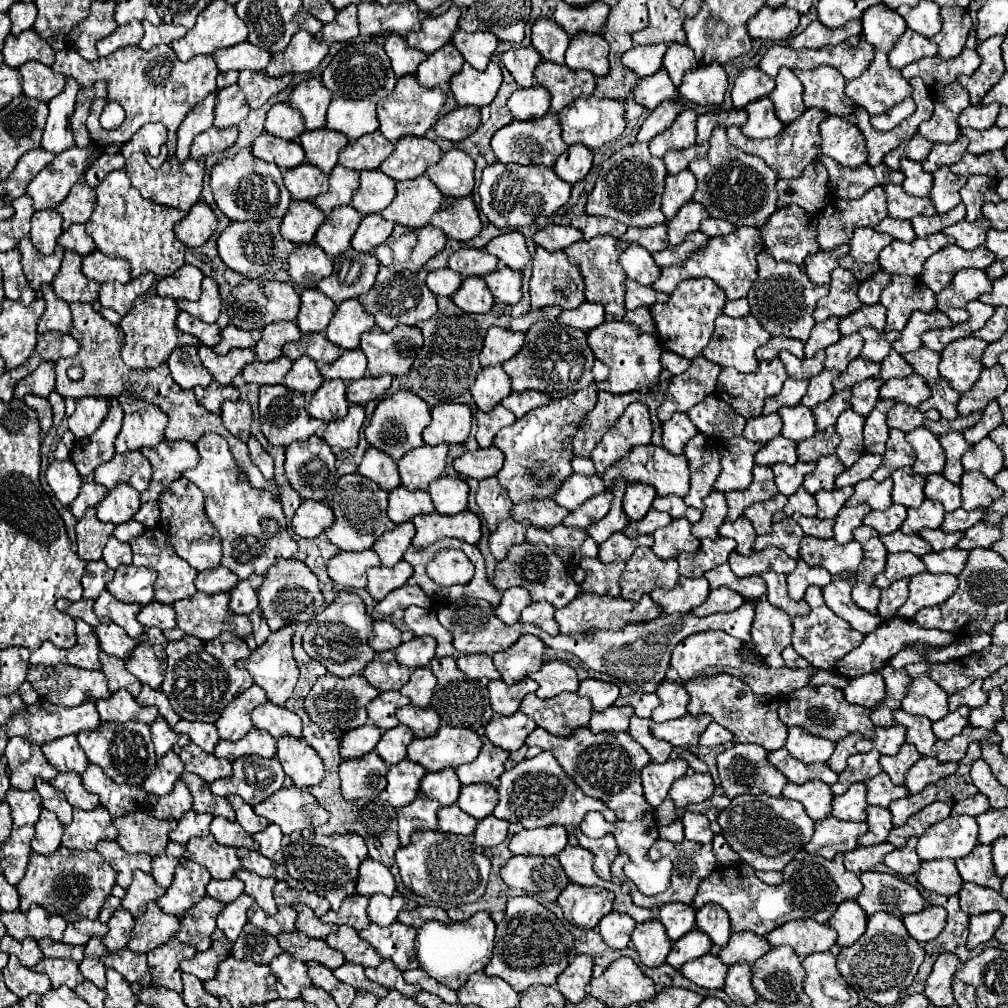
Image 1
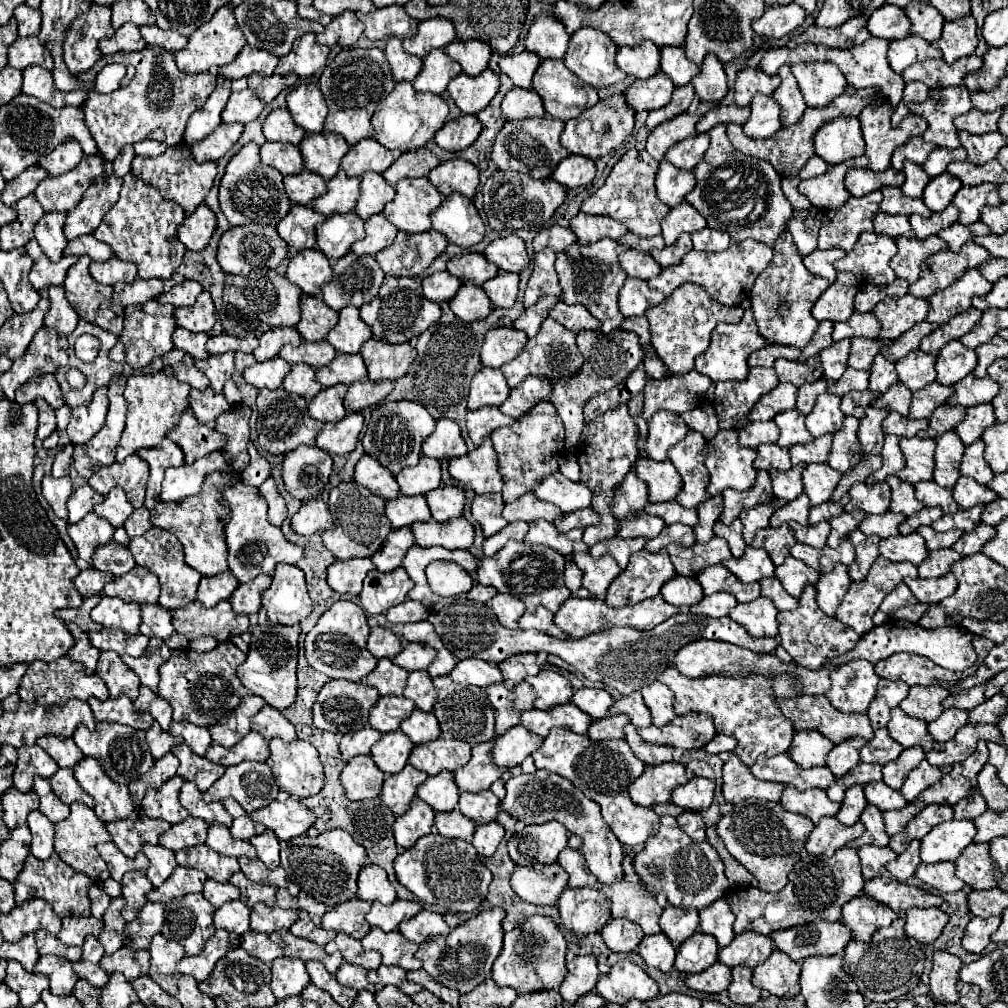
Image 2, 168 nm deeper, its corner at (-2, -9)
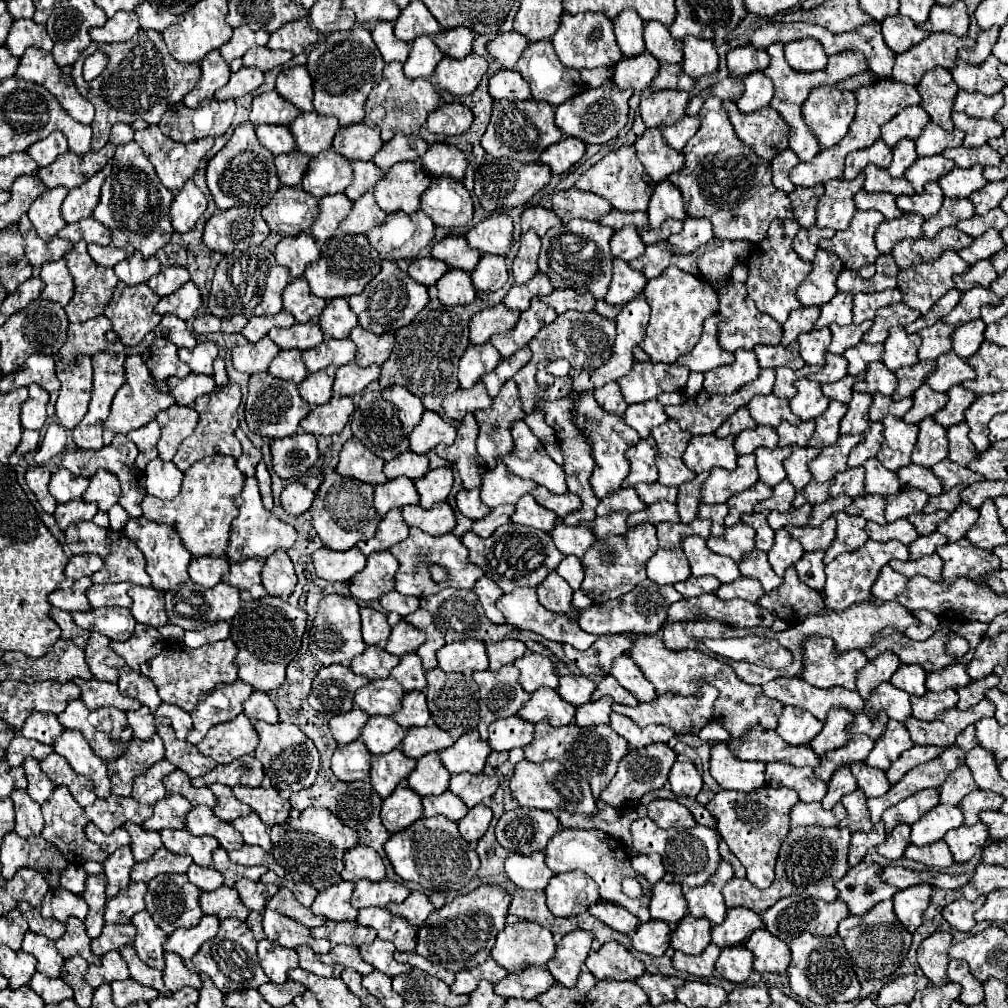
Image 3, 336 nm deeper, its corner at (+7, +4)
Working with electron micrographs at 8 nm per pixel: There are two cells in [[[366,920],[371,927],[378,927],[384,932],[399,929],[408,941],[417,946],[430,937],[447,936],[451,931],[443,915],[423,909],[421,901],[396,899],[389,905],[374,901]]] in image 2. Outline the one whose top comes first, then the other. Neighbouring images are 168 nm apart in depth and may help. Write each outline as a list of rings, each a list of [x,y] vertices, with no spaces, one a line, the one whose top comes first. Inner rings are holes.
[[[396,899],[389,905],[374,901],[371,903],[371,910],[366,914],[366,920],[371,927],[378,927],[384,932],[392,932],[398,929],[401,922],[414,918],[422,909],[421,901]]]
[[[422,909],[414,918],[401,922],[398,929],[408,941],[419,946],[422,941],[428,940],[430,937],[450,934],[451,928],[444,920],[443,915],[436,911]]]

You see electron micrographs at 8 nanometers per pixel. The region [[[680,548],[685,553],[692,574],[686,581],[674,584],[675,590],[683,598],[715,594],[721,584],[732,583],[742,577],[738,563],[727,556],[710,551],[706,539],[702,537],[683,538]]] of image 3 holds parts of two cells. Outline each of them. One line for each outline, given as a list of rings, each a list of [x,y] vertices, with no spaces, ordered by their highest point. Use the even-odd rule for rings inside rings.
[[[689,536],[681,540],[680,548],[685,553],[691,574],[694,577],[712,576],[722,584],[740,579],[738,563],[724,555],[710,551],[706,539]]]
[[[692,574],[686,581],[678,582],[674,586],[683,598],[695,598],[704,594],[715,594],[721,584],[716,577],[694,577]]]

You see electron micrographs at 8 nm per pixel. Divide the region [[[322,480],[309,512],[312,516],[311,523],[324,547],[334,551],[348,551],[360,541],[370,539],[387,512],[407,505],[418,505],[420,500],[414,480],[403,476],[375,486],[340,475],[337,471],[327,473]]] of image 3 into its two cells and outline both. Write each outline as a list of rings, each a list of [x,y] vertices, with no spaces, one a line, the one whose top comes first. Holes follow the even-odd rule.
[[[337,471],[327,473],[322,480],[309,512],[311,523],[324,547],[339,552],[348,551],[360,541],[373,537],[382,519],[374,506],[374,485],[340,475]]]
[[[403,476],[374,486],[374,506],[381,518],[391,509],[418,505],[419,500],[414,480]]]

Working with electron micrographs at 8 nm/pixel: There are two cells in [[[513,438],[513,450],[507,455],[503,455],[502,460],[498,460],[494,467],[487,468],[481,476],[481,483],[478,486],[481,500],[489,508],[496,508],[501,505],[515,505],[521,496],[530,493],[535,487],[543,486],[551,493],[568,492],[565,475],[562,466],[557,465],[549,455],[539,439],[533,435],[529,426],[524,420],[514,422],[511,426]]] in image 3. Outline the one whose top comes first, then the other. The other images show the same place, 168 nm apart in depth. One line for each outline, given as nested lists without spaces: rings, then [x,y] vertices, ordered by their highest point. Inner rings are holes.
[[[524,420],[511,426],[513,450],[503,455],[502,462],[513,475],[529,479],[551,493],[568,492],[562,466],[557,465]]]
[[[498,460],[494,467],[483,472],[478,491],[487,507],[496,508],[501,505],[514,506],[521,496],[530,493],[535,487],[538,487],[537,483],[513,475],[502,460]]]

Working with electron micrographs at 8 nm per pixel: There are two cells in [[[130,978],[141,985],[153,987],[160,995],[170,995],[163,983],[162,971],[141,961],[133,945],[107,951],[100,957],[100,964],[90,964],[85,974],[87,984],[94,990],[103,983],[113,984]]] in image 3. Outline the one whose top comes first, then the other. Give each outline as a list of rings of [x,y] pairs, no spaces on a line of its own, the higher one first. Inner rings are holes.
[[[124,945],[118,951],[124,961],[126,961],[126,966],[128,966],[130,971],[130,978],[137,981],[137,983],[141,983],[141,985],[153,987],[160,995],[170,995],[170,992],[163,983],[162,971],[150,967],[144,961],[141,961],[133,945]]]
[[[118,950],[107,951],[100,957],[99,965],[89,965],[85,979],[95,990],[103,983],[113,984],[116,981],[130,979],[130,971]]]

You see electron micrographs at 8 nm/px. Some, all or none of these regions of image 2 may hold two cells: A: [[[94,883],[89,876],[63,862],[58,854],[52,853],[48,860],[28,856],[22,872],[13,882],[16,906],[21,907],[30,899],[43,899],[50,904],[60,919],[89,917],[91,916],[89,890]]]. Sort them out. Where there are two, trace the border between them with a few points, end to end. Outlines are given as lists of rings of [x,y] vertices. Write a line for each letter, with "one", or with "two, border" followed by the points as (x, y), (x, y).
A: one

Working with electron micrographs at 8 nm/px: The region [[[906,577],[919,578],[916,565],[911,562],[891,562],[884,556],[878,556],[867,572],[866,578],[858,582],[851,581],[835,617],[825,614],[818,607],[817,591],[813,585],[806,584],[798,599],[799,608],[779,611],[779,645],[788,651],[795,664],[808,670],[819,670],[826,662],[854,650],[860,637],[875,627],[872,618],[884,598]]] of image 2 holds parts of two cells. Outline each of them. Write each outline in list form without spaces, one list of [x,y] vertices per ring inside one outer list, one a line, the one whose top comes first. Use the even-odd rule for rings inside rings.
[[[878,556],[870,567],[870,571],[867,572],[866,578],[858,582],[851,581],[846,595],[843,597],[841,604],[839,604],[835,617],[862,637],[863,634],[870,632],[870,629],[875,627],[874,623],[872,623],[872,618],[875,612],[879,610],[884,598],[894,591],[896,586],[904,581],[906,577],[919,578],[916,565],[911,562],[891,562],[884,556]]]
[[[806,584],[798,603],[799,608],[792,611],[779,611],[778,614],[779,645],[788,651],[795,664],[808,670],[819,670],[826,662],[854,650],[860,641],[860,635],[836,617],[825,614],[818,607],[817,591],[813,585]]]

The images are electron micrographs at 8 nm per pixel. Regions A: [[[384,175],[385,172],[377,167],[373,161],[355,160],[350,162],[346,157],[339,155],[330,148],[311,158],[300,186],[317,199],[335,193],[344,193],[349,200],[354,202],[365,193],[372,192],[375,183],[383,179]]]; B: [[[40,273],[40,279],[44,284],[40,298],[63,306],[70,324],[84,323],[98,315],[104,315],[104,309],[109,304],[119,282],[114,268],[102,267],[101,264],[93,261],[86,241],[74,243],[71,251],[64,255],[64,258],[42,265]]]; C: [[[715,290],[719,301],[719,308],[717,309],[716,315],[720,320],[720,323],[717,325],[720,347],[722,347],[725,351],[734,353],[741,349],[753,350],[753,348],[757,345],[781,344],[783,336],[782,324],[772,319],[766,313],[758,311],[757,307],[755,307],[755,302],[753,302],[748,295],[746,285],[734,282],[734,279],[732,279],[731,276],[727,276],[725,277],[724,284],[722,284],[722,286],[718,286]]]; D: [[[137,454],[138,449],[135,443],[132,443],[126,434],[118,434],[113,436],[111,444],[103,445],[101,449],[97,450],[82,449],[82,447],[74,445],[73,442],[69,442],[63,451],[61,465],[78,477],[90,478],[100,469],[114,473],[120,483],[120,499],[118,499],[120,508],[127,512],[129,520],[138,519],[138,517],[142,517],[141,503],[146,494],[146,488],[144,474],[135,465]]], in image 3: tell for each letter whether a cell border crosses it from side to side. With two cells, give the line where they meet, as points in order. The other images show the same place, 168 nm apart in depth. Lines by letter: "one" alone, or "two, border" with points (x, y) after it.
A: two, border (350, 162), (353, 176), (344, 188), (344, 192)
B: two, border (64, 258), (74, 285), (74, 292), (64, 308)
C: one
D: one

